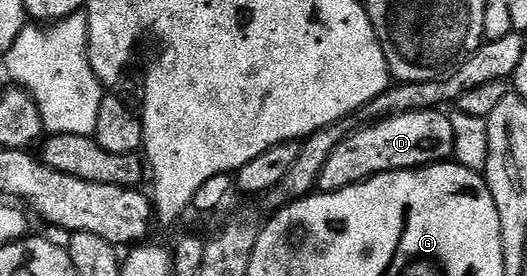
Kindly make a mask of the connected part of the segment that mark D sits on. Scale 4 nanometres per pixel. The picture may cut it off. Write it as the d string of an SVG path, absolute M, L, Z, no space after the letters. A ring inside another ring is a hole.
M443 109L415 110L405 114L394 114L391 118L381 118L380 121L361 125L345 136L342 144L330 152L330 160L320 173L319 189L325 194L333 194L342 188L357 186L368 178L376 178L379 174L389 174L395 170L418 170L421 166L435 166L438 162L449 161L455 152L454 129L451 120Z

